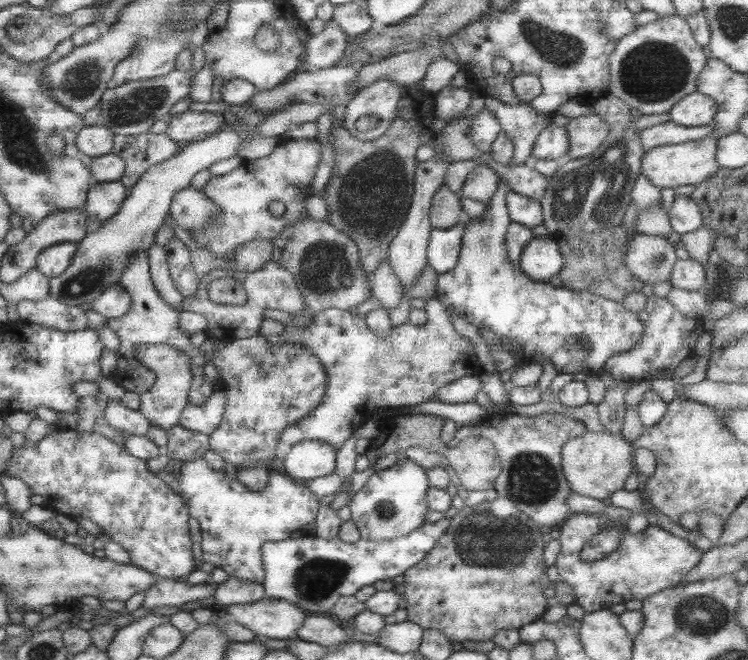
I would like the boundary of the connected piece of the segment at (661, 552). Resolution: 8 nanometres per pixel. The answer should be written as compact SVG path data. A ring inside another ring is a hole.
M569 514L565 520L563 520L562 524L557 527L560 534L558 536L559 541L559 551L556 554L555 558L555 566L556 572L558 573L559 581L564 582L567 584L567 586L571 587L571 590L573 591L573 603L577 606L581 607L585 613L593 613L597 610L604 610L604 609L610 609L612 605L616 604L624 604L628 601L638 600L643 601L646 597L649 597L650 595L656 594L657 592L660 592L661 590L669 589L673 586L676 586L691 570L693 567L697 566L699 563L700 558L700 552L693 543L691 543L688 539L679 538L675 535L672 535L671 533L665 531L662 528L657 527L652 521L646 526L645 529L635 533L630 534L627 533L627 529L625 528L625 524L621 525L621 537L619 537L619 545L617 545L617 549L613 550L613 552L610 552L609 554L606 554L603 558L593 560L593 561L585 561L585 559L582 559L580 557L580 550L585 546L585 542L589 540L589 538L593 536L598 535L604 535L607 529L607 516L599 515L596 516L596 514Z

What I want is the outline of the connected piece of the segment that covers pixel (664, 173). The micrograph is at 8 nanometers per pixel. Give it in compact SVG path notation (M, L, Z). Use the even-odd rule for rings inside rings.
M710 135L693 142L683 142L657 146L647 150L640 159L640 175L643 175L653 186L657 188L672 188L677 186L687 186L687 184L697 185L709 178L718 170L715 163L717 139Z

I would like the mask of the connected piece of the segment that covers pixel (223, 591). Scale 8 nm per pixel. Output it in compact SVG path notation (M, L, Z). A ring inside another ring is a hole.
M233 576L216 586L210 602L217 605L243 605L264 599L261 585L251 582L243 582Z

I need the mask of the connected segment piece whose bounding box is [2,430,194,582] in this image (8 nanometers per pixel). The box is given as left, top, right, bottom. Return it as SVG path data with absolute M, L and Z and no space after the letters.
M55 430L37 443L24 441L19 449L13 449L11 457L5 461L2 478L9 476L21 480L31 494L53 499L53 506L59 513L91 520L111 542L117 542L127 551L129 565L141 567L155 579L184 582L193 571L192 544L187 529L190 516L183 497L175 491L174 486L167 485L158 474L152 473L145 461L127 454L122 444L100 434Z

